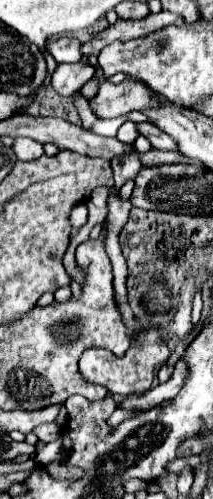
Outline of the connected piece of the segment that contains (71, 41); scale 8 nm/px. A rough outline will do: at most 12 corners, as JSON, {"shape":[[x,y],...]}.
{"shape":[[77,38],[47,42],[45,50],[59,64],[83,58]]}

